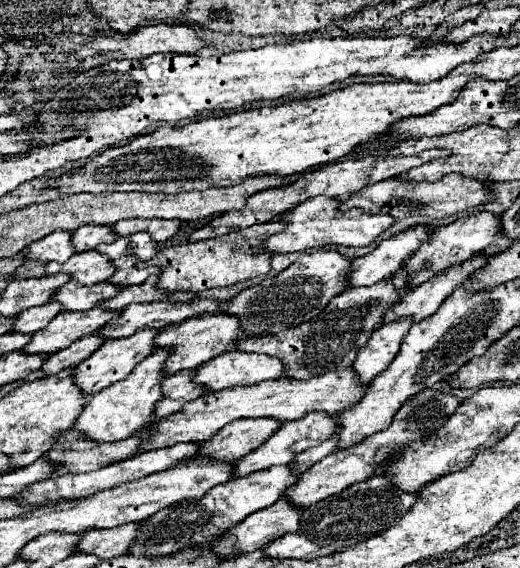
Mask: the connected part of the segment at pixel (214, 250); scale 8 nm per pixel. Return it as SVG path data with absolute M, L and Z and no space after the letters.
M276 220L268 224L248 226L244 230L236 230L234 234L218 236L212 240L200 240L200 242L184 242L158 252L154 260L158 260L158 266L162 270L158 286L162 290L182 290L182 292L202 292L216 286L232 286L236 282L268 274L272 270L272 254L266 254L262 250L262 242L266 242L268 236L282 232L286 222Z

